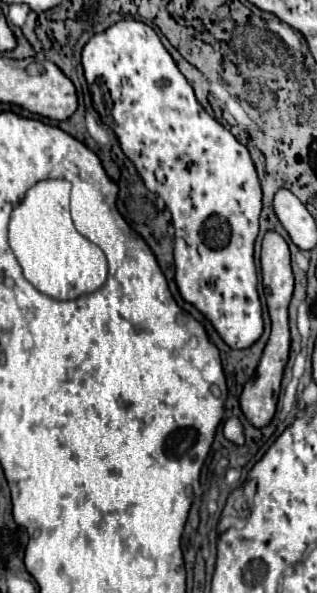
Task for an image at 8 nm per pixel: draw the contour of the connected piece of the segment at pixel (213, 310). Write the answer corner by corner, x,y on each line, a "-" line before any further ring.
119,21
105,33
93,35
83,47
81,61
89,89
97,97
93,107
99,111
103,123
115,131
123,153
135,163
147,189
163,197
171,211
175,227
175,281
181,297
193,303
215,325
227,345
233,349
253,345
263,333
257,269
253,261
263,193
247,147
201,107
193,87
177,69
157,33
143,21

